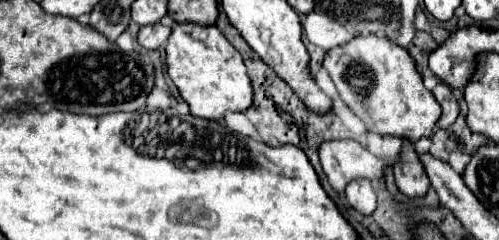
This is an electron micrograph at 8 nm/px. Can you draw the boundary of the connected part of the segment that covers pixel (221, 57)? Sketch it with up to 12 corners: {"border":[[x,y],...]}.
{"border":[[173,24],[169,76],[193,116],[253,106],[241,54],[217,26]]}

